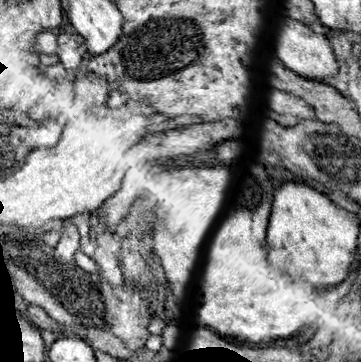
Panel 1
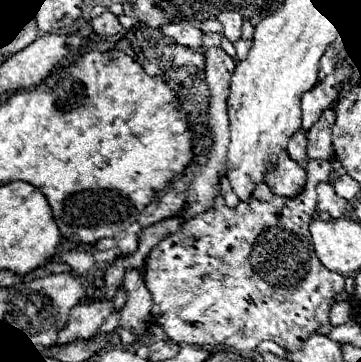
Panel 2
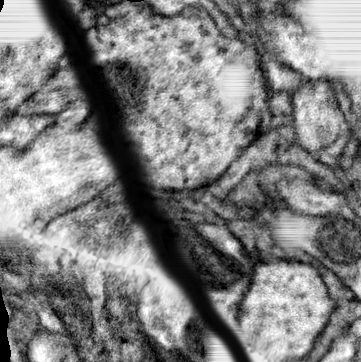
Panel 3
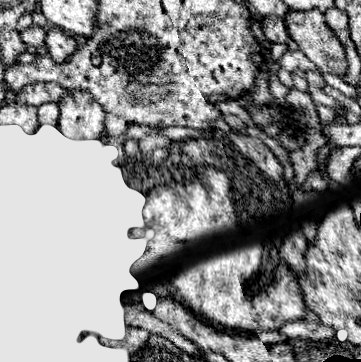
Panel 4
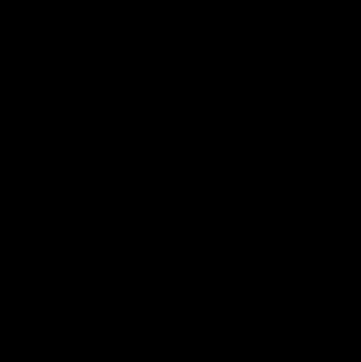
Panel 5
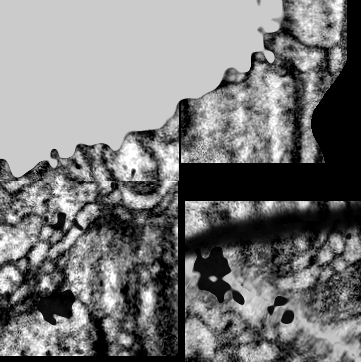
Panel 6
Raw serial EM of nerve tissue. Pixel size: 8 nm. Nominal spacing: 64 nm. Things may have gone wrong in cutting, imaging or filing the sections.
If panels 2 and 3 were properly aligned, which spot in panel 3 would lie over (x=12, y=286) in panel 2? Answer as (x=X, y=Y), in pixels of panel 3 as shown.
(x=333, y=269)

